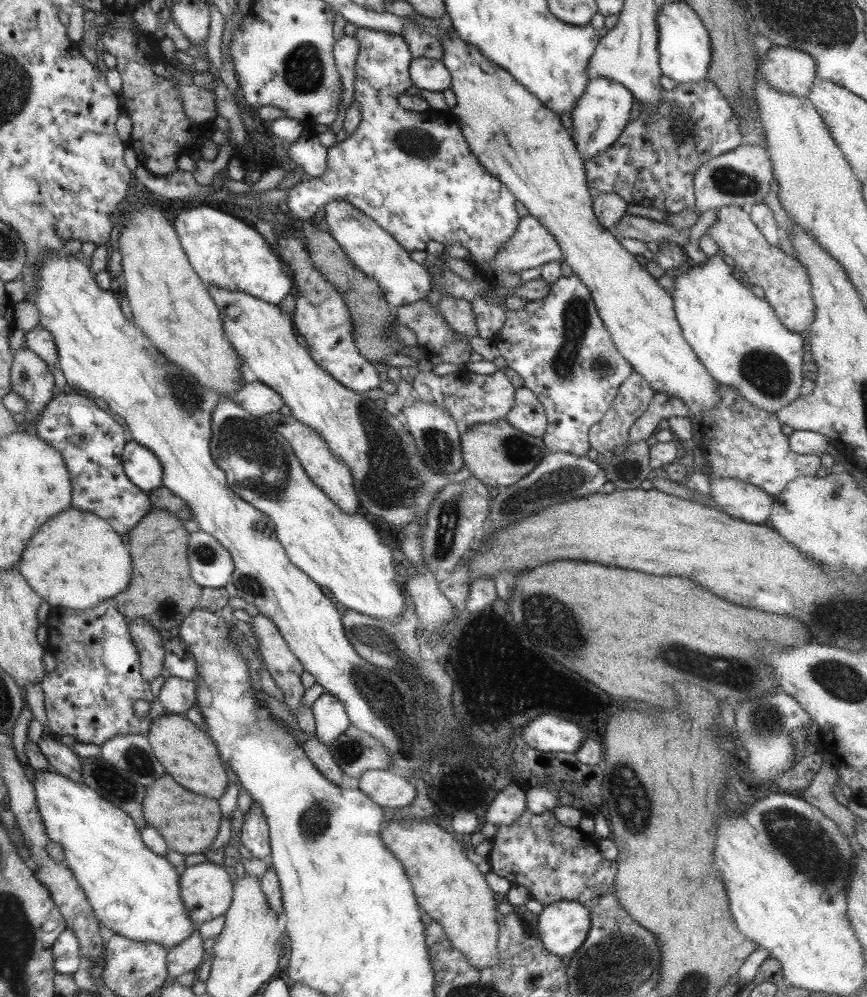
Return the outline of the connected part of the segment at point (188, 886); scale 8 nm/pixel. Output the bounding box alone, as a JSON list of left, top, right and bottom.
[180,862,234,925]

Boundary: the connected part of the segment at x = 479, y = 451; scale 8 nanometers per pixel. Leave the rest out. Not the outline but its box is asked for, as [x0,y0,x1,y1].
[460,418,548,487]

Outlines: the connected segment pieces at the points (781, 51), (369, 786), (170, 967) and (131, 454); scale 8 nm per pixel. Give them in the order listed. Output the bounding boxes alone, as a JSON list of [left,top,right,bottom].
[[760,46,818,99],[356,770,416,810],[167,930,207,980],[122,441,162,493]]

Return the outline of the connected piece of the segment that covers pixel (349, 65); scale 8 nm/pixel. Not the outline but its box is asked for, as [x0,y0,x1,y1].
[333,35,359,111]

